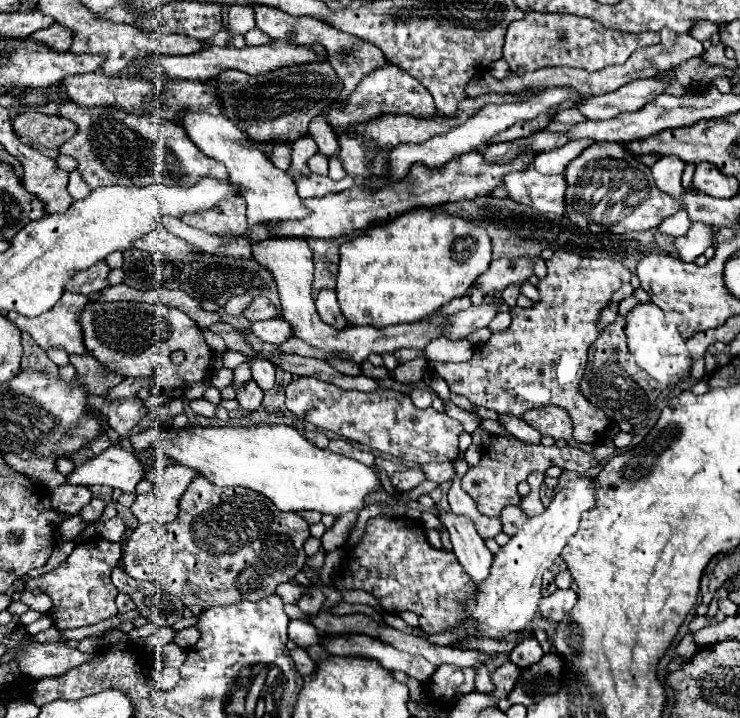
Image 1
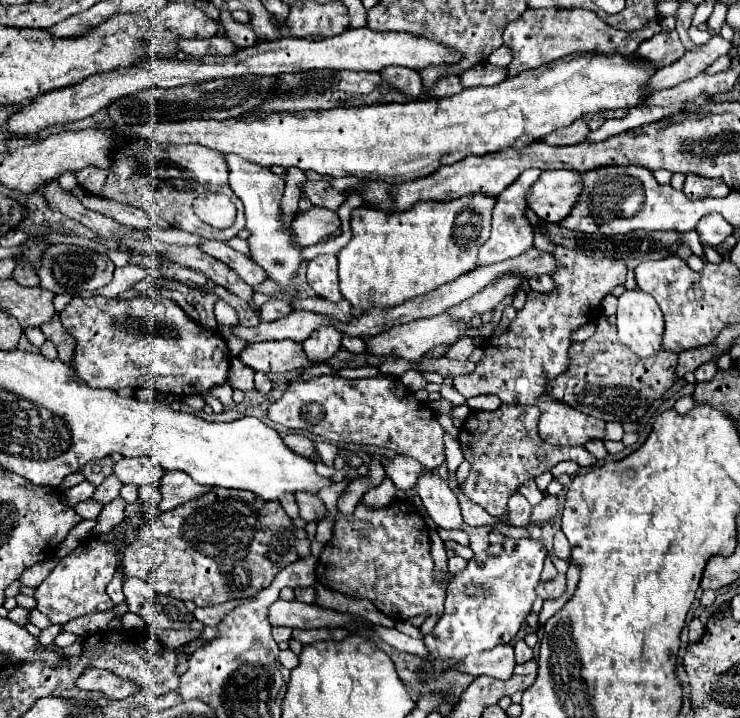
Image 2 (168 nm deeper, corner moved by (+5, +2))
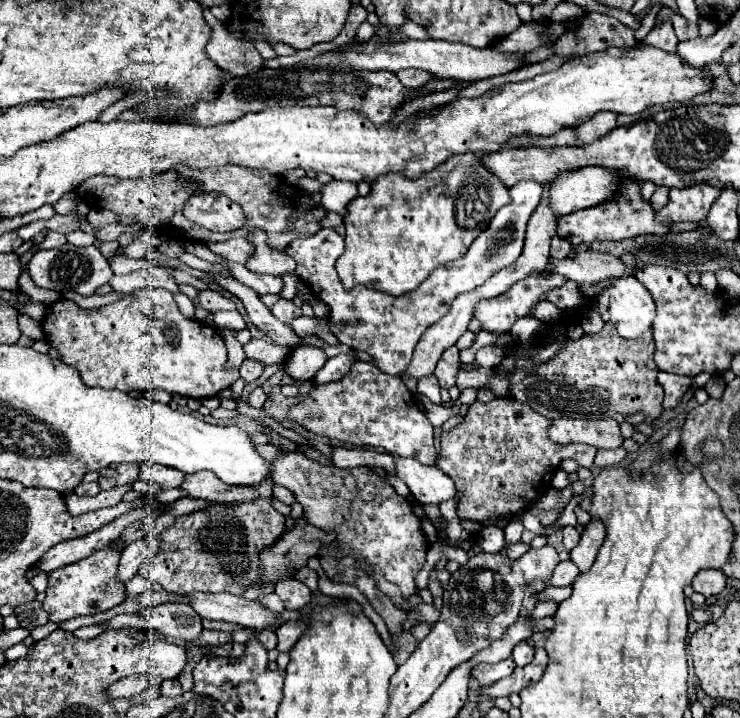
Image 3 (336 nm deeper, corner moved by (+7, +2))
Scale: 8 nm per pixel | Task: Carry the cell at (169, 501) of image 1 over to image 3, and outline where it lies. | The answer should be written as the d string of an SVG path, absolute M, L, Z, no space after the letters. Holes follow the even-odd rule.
M196 472L186 476L182 490L188 492L192 498L204 500L218 500L218 502L244 502L256 498L272 498L272 480L264 480L264 484L256 484L256 488L232 488L222 480L216 480L212 472Z

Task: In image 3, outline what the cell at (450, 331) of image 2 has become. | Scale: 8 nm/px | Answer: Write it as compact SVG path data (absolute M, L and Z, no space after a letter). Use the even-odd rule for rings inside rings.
M334 356L334 358L328 358L326 364L316 372L316 376L312 378L314 384L330 384L330 382L336 382L336 380L342 380L350 366L354 364L356 360L352 356Z

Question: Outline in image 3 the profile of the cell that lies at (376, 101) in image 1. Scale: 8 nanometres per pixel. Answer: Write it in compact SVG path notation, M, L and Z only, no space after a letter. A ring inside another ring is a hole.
M402 70L396 76L406 88L422 88L426 82L434 78L430 72L424 72L424 70Z

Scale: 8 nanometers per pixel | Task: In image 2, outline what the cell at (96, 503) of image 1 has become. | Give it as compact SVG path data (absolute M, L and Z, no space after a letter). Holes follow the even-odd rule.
M108 476L98 488L96 488L96 492L94 492L94 496L92 496L92 500L94 502L98 502L98 504L108 504L108 502L112 502L114 498L118 498L118 494L120 494L120 488L122 488L122 484L114 478L114 476Z

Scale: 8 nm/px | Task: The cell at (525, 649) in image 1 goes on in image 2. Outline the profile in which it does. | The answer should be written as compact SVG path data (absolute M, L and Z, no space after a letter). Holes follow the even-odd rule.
M518 640L518 642L514 644L514 650L516 650L516 662L518 662L518 664L528 662L528 660L532 660L532 658L534 658L532 648L530 648L524 640Z

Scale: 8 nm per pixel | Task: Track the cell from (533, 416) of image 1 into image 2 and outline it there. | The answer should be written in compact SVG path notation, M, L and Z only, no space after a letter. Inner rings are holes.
M502 404L494 412L472 412L462 428L458 442L462 446L464 458L472 462L468 478L462 482L460 490L472 502L480 504L490 516L502 516L508 498L530 478L536 478L544 470L550 470L562 460L572 460L582 468L594 466L596 458L584 450L584 446L552 446L538 436L540 410L536 406L508 406Z

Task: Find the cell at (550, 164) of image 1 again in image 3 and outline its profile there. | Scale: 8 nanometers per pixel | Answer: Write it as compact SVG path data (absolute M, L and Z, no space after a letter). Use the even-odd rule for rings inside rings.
M532 180L518 182L510 188L510 196L512 202L496 212L486 232L482 232L482 236L470 244L468 252L460 260L452 260L446 266L436 268L436 272L432 272L432 276L428 276L420 288L398 298L368 288L358 288L358 292L354 292L342 286L334 262L344 252L344 238L334 228L320 228L314 236L296 238L286 248L286 254L296 260L298 278L308 284L316 298L330 306L330 322L334 324L332 334L338 338L338 342L350 346L352 350L370 354L376 362L376 368L380 368L384 374L398 376L408 368L414 346L422 332L446 316L456 296L478 288L488 278L492 278L492 274L500 272L500 268L506 268L518 260L524 246L526 224L540 202L542 186Z

